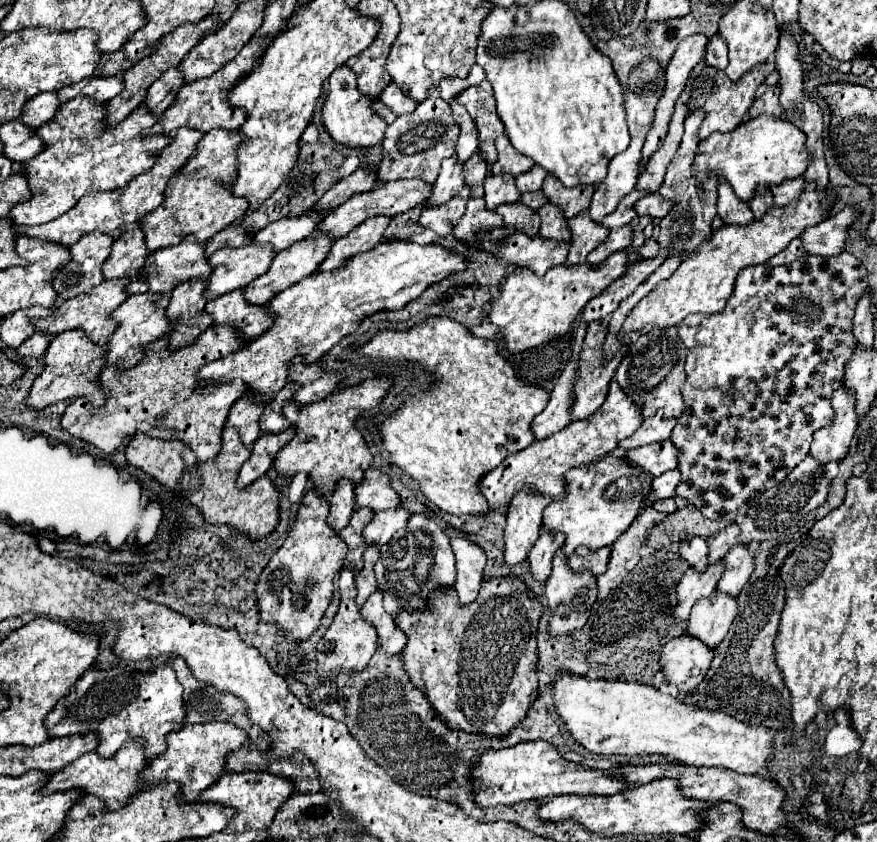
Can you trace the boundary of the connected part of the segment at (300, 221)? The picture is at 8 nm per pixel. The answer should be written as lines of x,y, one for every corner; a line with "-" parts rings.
306,212
298,218
282,218
276,220
272,224
268,224
266,228
258,230
252,238
254,244
270,244
274,248
274,252
280,252
284,248
290,248
294,242
304,240
306,236
310,236
310,232
314,230
314,224
318,224
318,220
324,214
316,214
316,212

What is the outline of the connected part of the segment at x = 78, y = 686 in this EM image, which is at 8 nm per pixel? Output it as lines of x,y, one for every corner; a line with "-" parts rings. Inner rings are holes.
162,664
150,672
118,672
118,670
88,670
76,680
70,694
60,698
54,710
46,714
44,726
50,736
64,734
96,734
96,754
112,758
124,744
144,738
144,756
152,760
166,750
164,736
184,726
182,686
174,670

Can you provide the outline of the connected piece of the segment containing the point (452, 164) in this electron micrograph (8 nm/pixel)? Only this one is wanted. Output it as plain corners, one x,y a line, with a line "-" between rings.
452,158
442,160
442,170
436,178
436,182
432,184
432,192
424,202
424,208
436,208
436,206
444,206
450,198
454,198
458,194
458,190
464,188
464,180
462,180
462,164
458,164

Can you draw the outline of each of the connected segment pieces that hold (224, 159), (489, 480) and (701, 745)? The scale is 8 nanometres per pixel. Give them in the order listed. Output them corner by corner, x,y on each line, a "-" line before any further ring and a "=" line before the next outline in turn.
210,130
202,136
198,148
192,152
194,156
190,156
188,162
170,178
164,190
164,202
152,214
138,220
150,252
176,246
186,236
194,236
198,244
204,244
216,232
244,216
244,200
230,196
226,186
222,186
222,182
226,184
226,180
234,180
234,148
238,148
238,140
238,132
226,130
=
612,380
606,402
590,418
570,422
566,428
552,434
550,438
532,442
528,448
506,456
498,468
486,472
480,478
478,482
480,494
488,500
490,512
506,512
512,498
526,488
530,488
534,494
542,494
550,498
562,496
566,470
602,458
604,454
614,450
622,438
632,436
640,424
642,424
642,416
638,412
638,406
618,388
616,380
=
558,670
558,676
552,684
552,700
554,710
566,724
572,738
588,752
594,754
664,754
670,760
678,760
682,764
694,766
722,766
734,770
738,774
756,774
768,762
772,750
774,730
768,728
752,728
724,712
708,712
672,698
652,686
626,682
626,680
590,680
586,676
576,676
570,672

